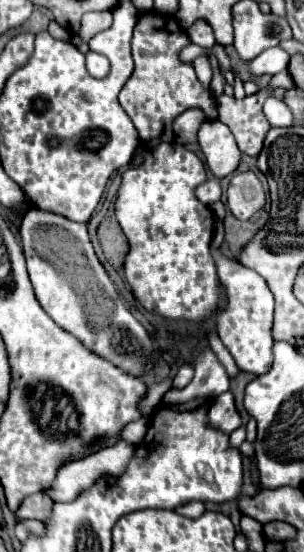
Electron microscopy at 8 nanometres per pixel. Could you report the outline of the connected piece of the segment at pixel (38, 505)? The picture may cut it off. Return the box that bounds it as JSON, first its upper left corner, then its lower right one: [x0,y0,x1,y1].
[16,491,54,521]

